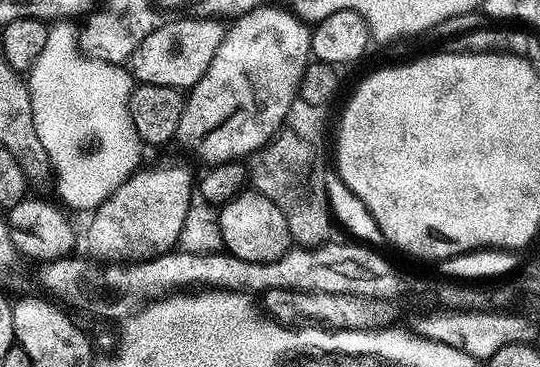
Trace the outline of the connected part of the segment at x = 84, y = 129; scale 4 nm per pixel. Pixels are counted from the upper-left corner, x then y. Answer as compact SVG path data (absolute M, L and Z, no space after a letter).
M59 23L54 26L53 31L47 35L47 49L41 51L39 61L33 63L33 67L26 74L27 89L31 92L33 103L33 127L37 127L37 136L41 138L41 144L45 147L46 153L51 160L54 180L59 180L59 195L65 201L91 201L98 203L104 201L121 183L125 183L132 173L140 168L139 152L145 149L144 142L139 138L139 131L131 118L131 95L133 92L133 77L123 65L114 65L109 61L102 61L101 58L88 56L79 47L79 38L73 32L72 26L67 23Z

